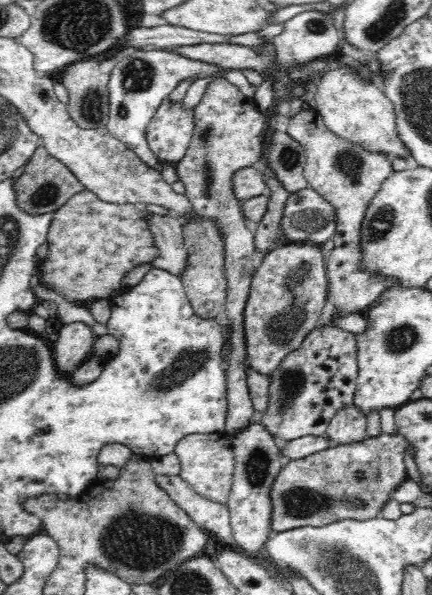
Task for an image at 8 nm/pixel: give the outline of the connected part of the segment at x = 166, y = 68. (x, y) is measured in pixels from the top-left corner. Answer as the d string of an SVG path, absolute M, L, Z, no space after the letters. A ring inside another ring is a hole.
M159 49L155 51L138 50L129 53L117 61L114 69L109 75L109 119L106 128L109 133L120 139L127 147L131 148L149 167L161 172L164 168L157 155L151 151L146 140L146 128L148 123L155 117L156 111L161 103L167 99L179 82L185 80L197 80L204 77L215 77L215 75L227 78L233 85L252 99L256 89L245 77L242 70L227 69L215 66L211 63L199 60L191 60L175 49Z

